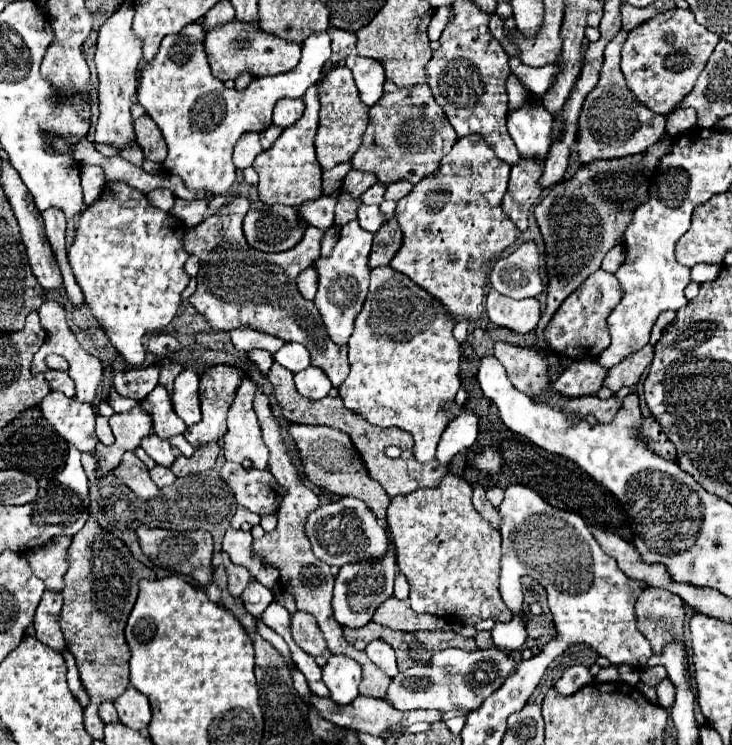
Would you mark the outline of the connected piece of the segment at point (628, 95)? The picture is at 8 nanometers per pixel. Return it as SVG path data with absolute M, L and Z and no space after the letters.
M625 31L605 47L605 63L601 69L601 79L597 87L587 95L581 115L579 115L579 157L583 163L591 163L597 159L621 159L635 153L645 151L649 145L657 143L665 133L665 119L667 115L657 115L641 105L635 95L629 91L625 77L621 73L621 47L627 39Z

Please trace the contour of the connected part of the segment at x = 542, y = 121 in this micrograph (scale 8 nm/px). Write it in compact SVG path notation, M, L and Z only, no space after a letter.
M531 97L525 107L513 111L507 119L507 129L521 155L545 157L549 149L553 117L543 107L541 97Z

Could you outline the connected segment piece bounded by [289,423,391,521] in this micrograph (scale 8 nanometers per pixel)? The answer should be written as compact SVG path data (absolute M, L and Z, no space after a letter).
M291 423L289 425L289 435L297 445L299 451L299 461L303 465L303 473L305 477L317 485L323 487L335 495L351 495L357 497L361 501L365 501L365 505L375 513L377 519L385 519L387 507L389 507L389 495L385 493L385 489L373 481L359 457L359 453L355 451L349 435L331 429L331 427L321 427L321 425L299 425L299 423Z

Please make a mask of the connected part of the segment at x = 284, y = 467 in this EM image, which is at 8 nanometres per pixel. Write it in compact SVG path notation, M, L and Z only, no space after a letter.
M257 391L255 399L253 399L253 409L255 409L255 415L257 415L257 421L259 421L259 427L261 427L261 433L263 433L263 443L267 445L269 449L269 471L275 475L277 483L281 483L285 489L287 489L287 495L281 503L281 511L279 511L279 517L277 517L277 527L271 531L271 533L265 533L261 539L255 539L253 541L253 551L261 557L265 557L269 563L273 563L273 567L277 567L281 571L281 589L289 591L295 601L297 601L297 609L299 611L307 611L311 613L315 619L317 619L317 625L319 629L323 631L325 635L325 641L327 641L327 647L331 653L337 653L337 655L345 655L345 657L351 657L355 659L361 669L363 669L363 681L361 681L361 687L359 687L359 693L365 695L365 697L379 697L383 699L385 693L387 693L387 687L389 687L389 677L375 665L369 661L369 657L365 655L365 651L357 651L345 637L343 637L343 627L335 621L333 617L333 611L331 611L331 597L333 597L333 575L329 573L329 565L321 563L321 559L317 559L307 543L307 537L303 535L303 527L305 527L305 519L307 515L319 505L319 499L317 495L305 487L297 475L297 469L293 467L291 463L291 457L281 441L281 429L271 413L271 405L269 405L269 399L265 393Z

